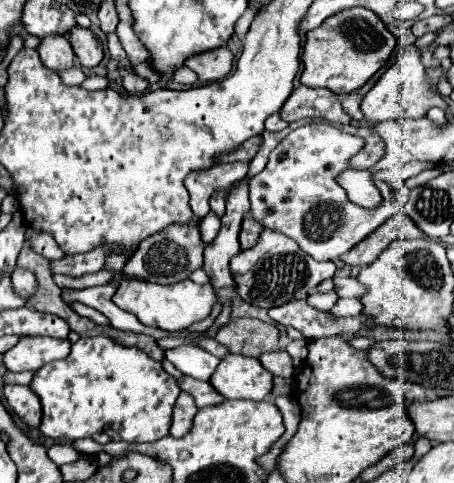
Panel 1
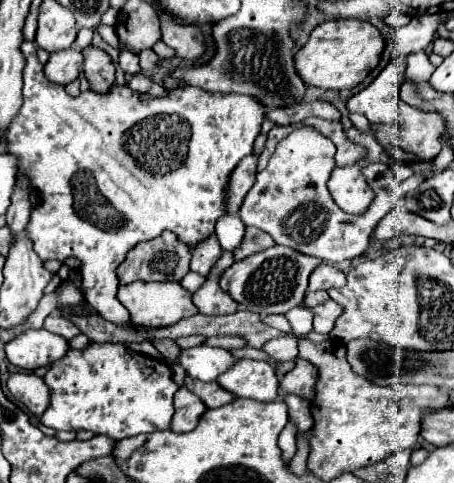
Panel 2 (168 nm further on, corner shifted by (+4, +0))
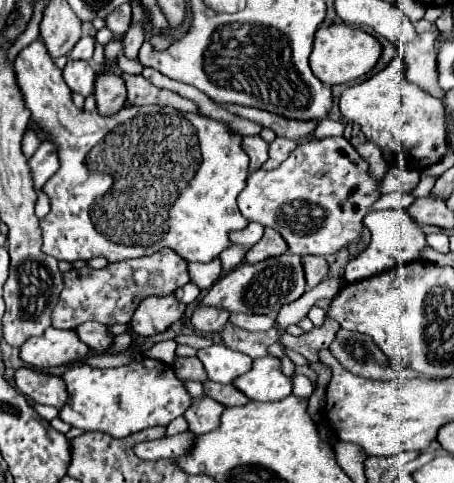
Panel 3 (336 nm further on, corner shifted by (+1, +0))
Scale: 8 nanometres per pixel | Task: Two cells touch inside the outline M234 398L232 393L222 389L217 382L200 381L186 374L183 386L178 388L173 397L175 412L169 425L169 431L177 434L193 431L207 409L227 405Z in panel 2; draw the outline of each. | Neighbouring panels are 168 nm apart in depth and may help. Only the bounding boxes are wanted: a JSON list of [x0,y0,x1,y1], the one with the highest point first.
[[183,374,235,409],[169,386,207,434]]

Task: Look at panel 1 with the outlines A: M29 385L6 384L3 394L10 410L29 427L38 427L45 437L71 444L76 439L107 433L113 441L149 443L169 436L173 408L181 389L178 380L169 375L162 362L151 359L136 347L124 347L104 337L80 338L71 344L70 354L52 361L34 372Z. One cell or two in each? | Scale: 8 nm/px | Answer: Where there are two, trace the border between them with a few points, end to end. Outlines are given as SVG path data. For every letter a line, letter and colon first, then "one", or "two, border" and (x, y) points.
A: two, border (29, 384), (41, 405), (42, 413), (39, 427)

